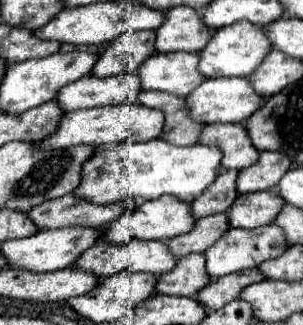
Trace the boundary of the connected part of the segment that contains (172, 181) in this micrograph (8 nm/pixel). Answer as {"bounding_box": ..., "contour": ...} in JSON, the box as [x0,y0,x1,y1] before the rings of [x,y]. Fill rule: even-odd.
{"bounding_box":[75,139,223,203],"contour":[[[153,139],[145,143],[123,141],[113,147],[99,149],[85,165],[81,175],[81,185],[75,193],[93,203],[115,203],[127,197],[141,201],[157,199],[161,195],[177,195],[183,201],[195,201],[219,175],[223,153],[219,147],[191,145],[175,147],[163,139]]]}

